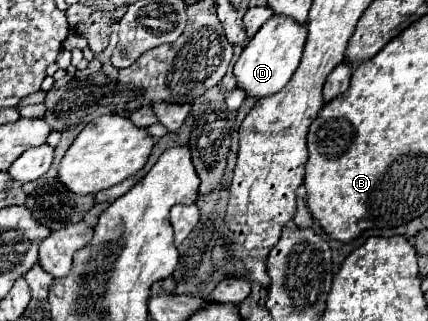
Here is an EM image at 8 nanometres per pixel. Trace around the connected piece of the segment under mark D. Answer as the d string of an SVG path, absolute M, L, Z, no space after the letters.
M272 16L250 40L250 44L244 48L234 66L234 76L238 80L238 86L244 88L250 98L256 100L272 96L278 90L282 90L300 64L306 36L308 36L306 24L300 24L290 16Z

